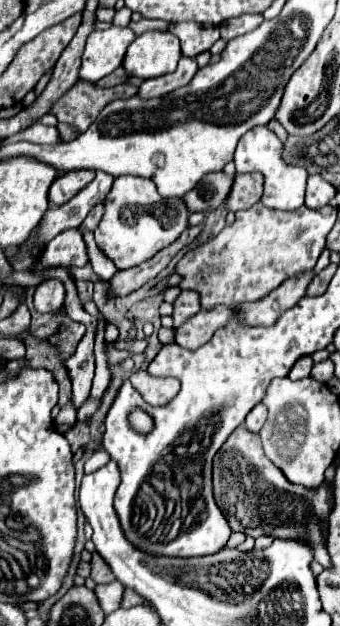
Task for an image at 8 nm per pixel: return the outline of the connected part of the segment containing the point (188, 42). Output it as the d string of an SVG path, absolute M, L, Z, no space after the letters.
M173 22L169 24L169 32L173 32L181 40L183 56L189 58L195 58L199 52L209 50L219 40L219 28L213 24Z

